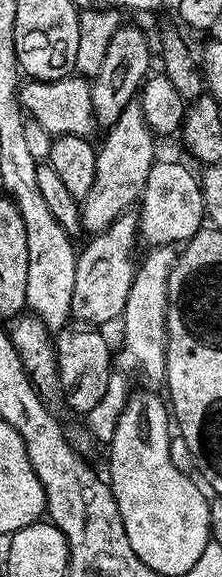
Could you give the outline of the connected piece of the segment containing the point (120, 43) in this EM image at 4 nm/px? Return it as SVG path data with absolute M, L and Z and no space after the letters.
M120 24L109 42L101 71L97 71L90 82L96 126L110 127L117 123L121 111L125 111L125 107L136 100L145 78L152 72L150 69L151 45L147 42L146 35L135 25Z

